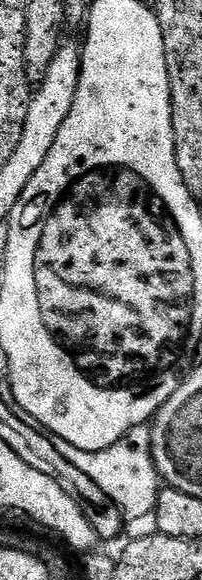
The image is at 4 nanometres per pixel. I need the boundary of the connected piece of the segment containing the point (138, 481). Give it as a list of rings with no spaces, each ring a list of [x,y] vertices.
[[[140,424],[135,426],[115,446],[107,446],[103,450],[79,450],[79,446],[71,446],[71,442],[66,442],[64,438],[51,435],[51,446],[67,458],[99,486],[105,494],[120,508],[121,515],[126,521],[141,520],[156,511],[160,491],[163,487],[163,481],[153,457],[153,429],[149,424]]]

